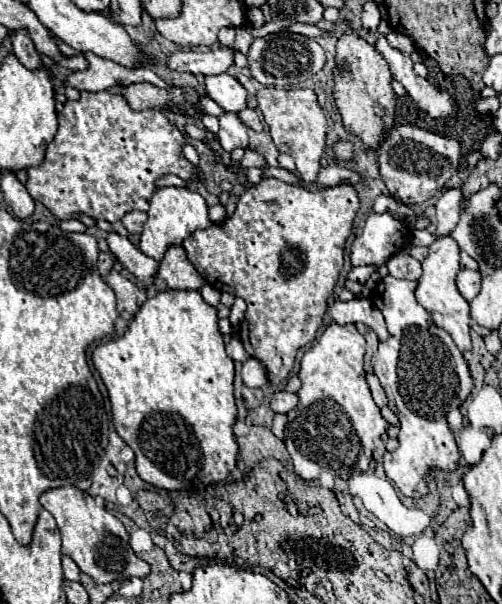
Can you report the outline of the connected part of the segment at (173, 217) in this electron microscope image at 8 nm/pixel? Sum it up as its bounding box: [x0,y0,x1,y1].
[140,188,212,260]

